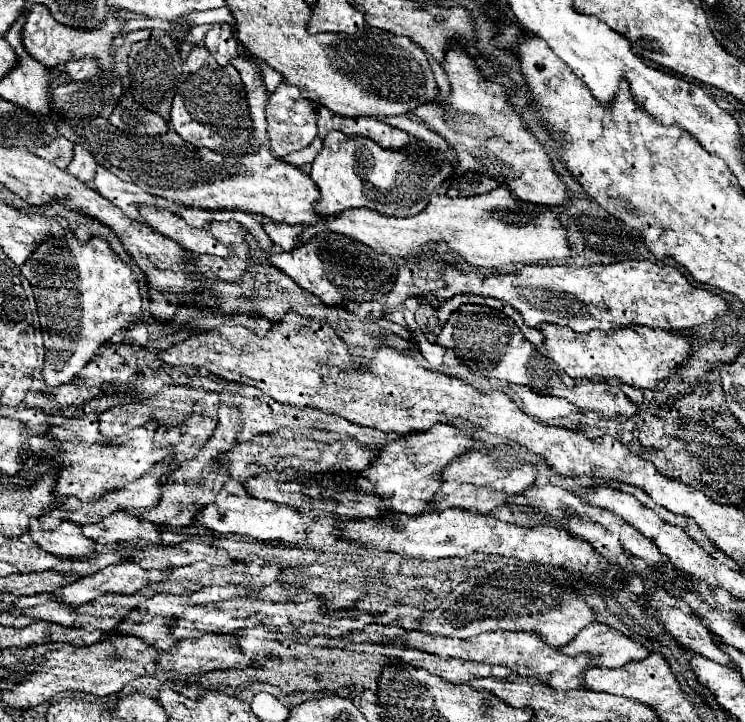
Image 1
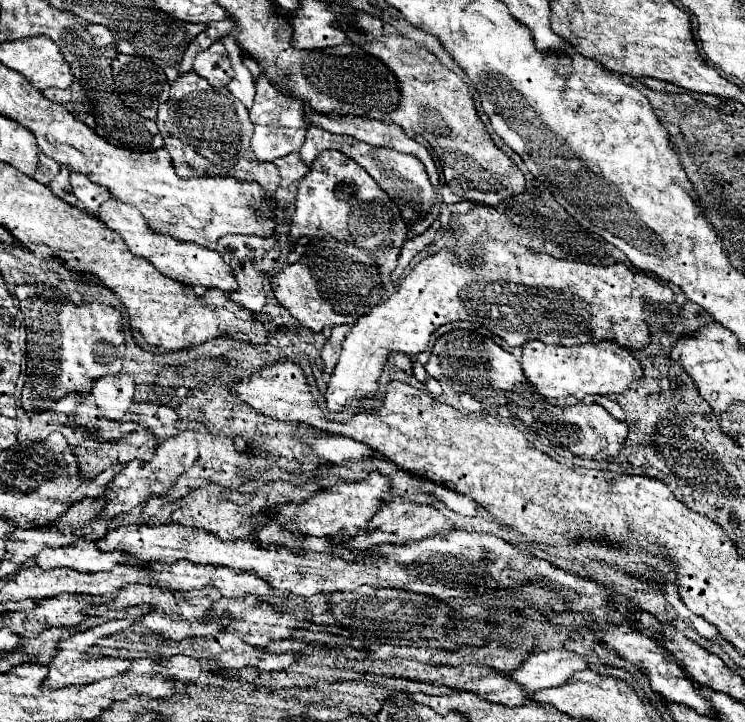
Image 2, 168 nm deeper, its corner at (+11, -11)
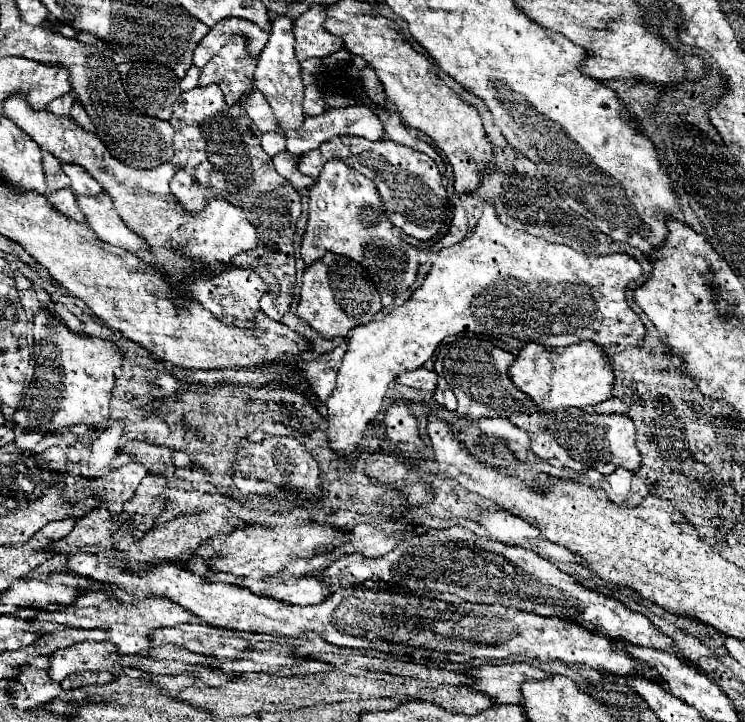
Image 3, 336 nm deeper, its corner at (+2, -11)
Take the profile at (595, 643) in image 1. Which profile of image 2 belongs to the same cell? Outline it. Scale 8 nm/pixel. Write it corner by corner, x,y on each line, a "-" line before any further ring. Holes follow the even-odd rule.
551,649
531,653
523,665
511,673
511,679
515,679
529,695
533,695
533,691
557,687
573,679
573,675
585,667
587,661
579,653
567,649

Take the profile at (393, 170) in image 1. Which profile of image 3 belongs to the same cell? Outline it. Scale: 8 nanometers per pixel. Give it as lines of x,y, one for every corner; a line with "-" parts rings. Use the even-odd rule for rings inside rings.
332,159
324,165
318,181
310,187
308,197
310,215
300,249
302,261
310,265
318,261
324,251
332,251
356,261
370,271
370,277
382,297
382,305
392,307
394,301
414,285
420,261
418,249
404,243
404,233
394,229
390,223
374,183
342,161

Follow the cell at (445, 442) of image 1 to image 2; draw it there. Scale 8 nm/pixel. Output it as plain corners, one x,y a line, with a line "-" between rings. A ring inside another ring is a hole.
371,471
363,481
339,481
337,485
319,491
303,503
285,505
273,517
277,517
277,521
283,525
295,521
307,535
335,535
339,529
347,529
351,535
369,533
369,519
373,519
373,515
381,509
381,505
385,503
383,499
391,495
391,491
391,479
381,475
379,471

